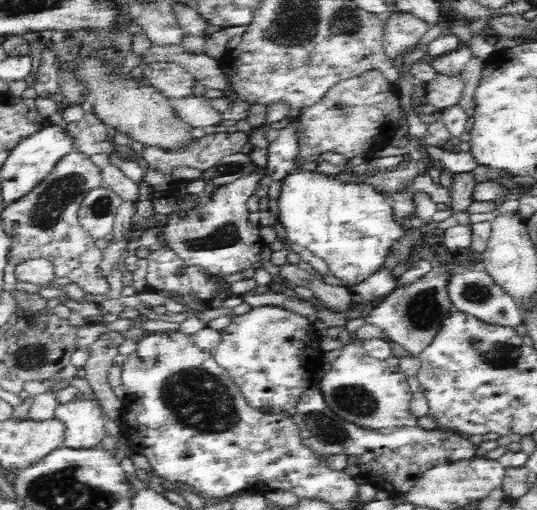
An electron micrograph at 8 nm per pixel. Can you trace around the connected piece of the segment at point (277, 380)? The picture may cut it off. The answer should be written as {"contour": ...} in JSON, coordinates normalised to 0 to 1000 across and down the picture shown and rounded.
{"contour":[[[484,600],[467,604],[458,616],[438,618],[430,633],[412,649],[410,673],[393,690],[406,720],[428,737],[443,759],[451,780],[469,806],[503,814],[536,814],[546,820],[557,786],[570,765],[583,759],[585,731],[598,727],[603,690],[583,624],[521,604],[520,600]]]}

